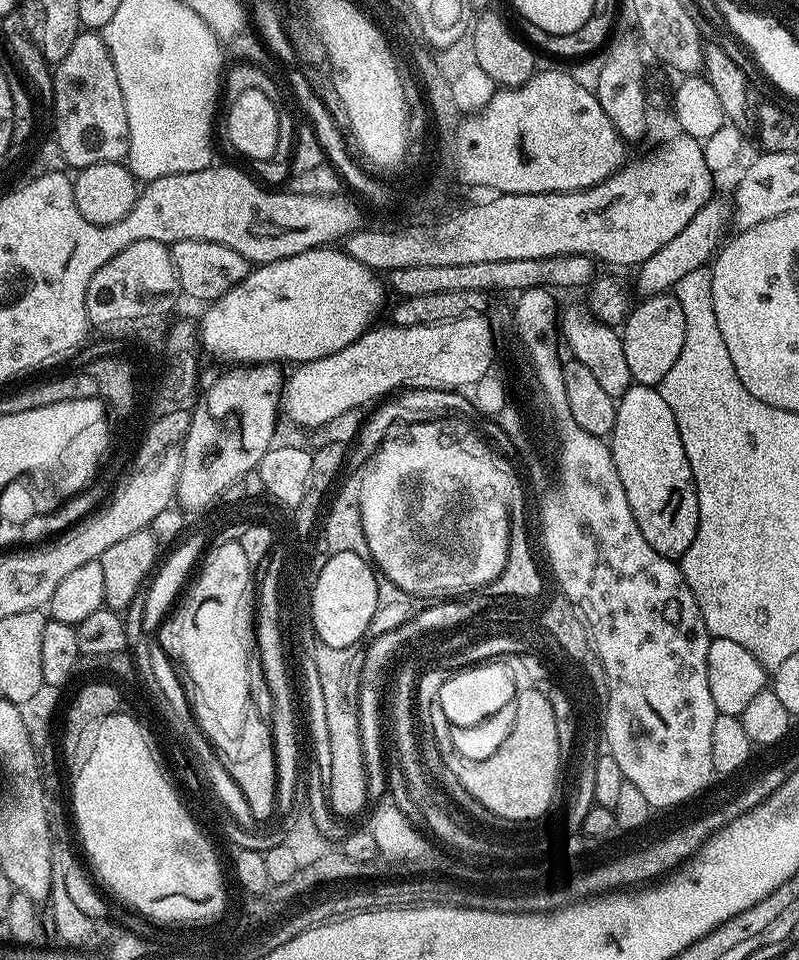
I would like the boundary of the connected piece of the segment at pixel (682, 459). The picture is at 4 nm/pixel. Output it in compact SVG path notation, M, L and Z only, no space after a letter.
M633 383L626 394L619 397L610 447L614 466L618 466L618 478L622 478L622 490L626 490L626 502L630 502L630 510L638 522L638 530L642 530L642 538L646 538L658 554L669 558L683 556L690 542L694 542L694 534L698 530L698 494L690 462L686 462L686 450L682 450L678 422L674 422L674 414L670 406L666 406L666 398L662 398L659 387Z

